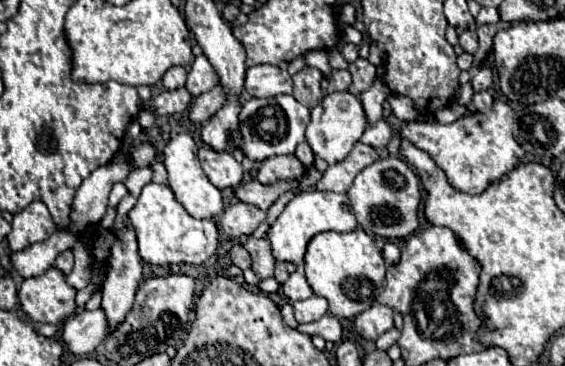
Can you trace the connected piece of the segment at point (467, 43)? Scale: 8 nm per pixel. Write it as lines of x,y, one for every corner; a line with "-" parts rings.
465,29
459,35
459,45
465,49
465,53
475,53
477,51
477,33
473,29

